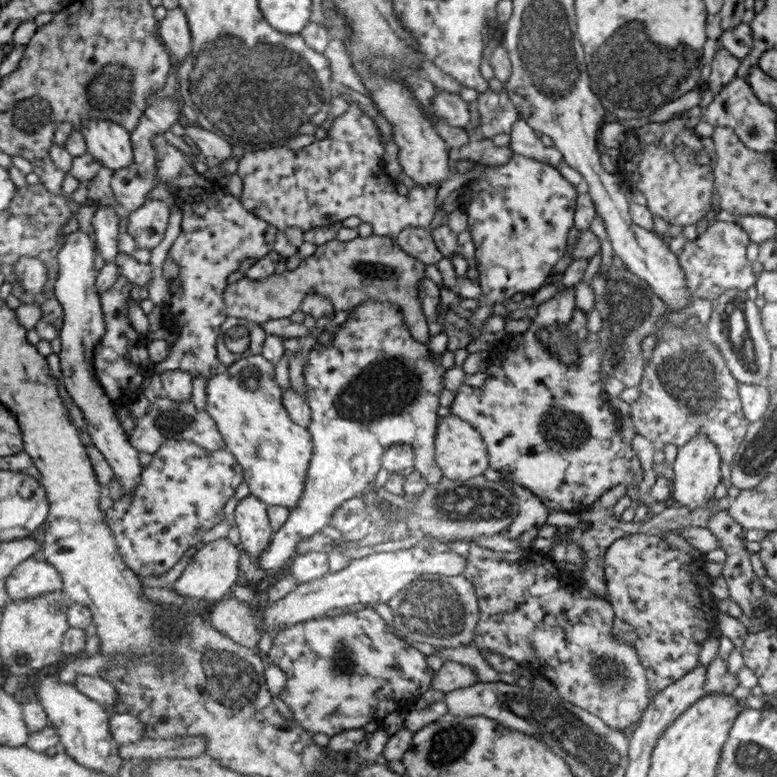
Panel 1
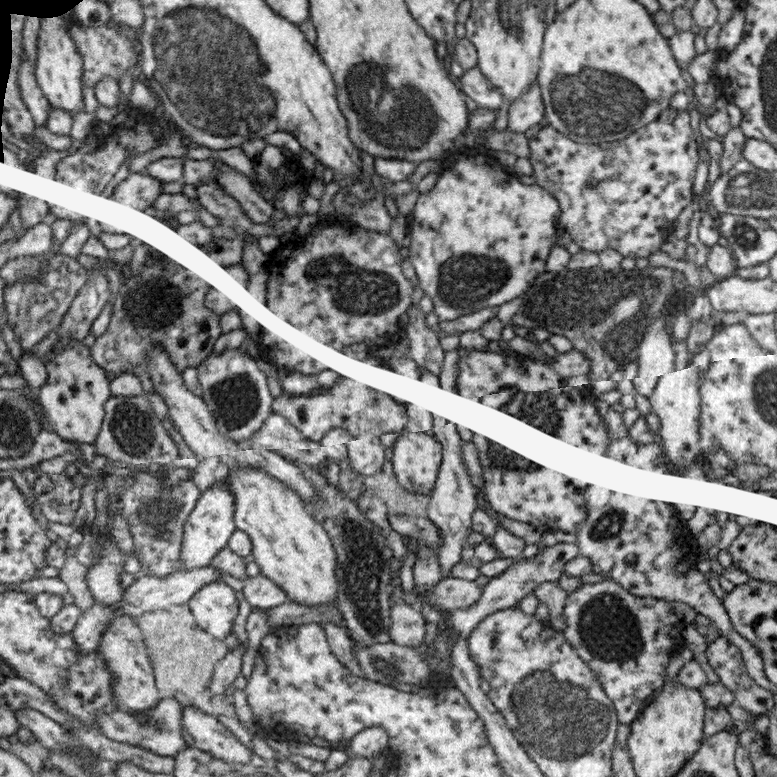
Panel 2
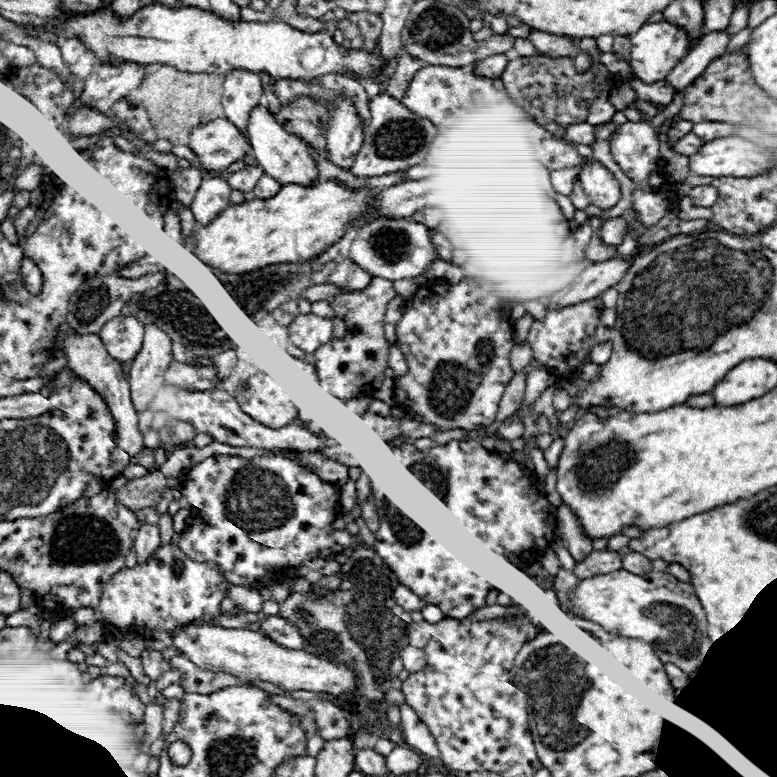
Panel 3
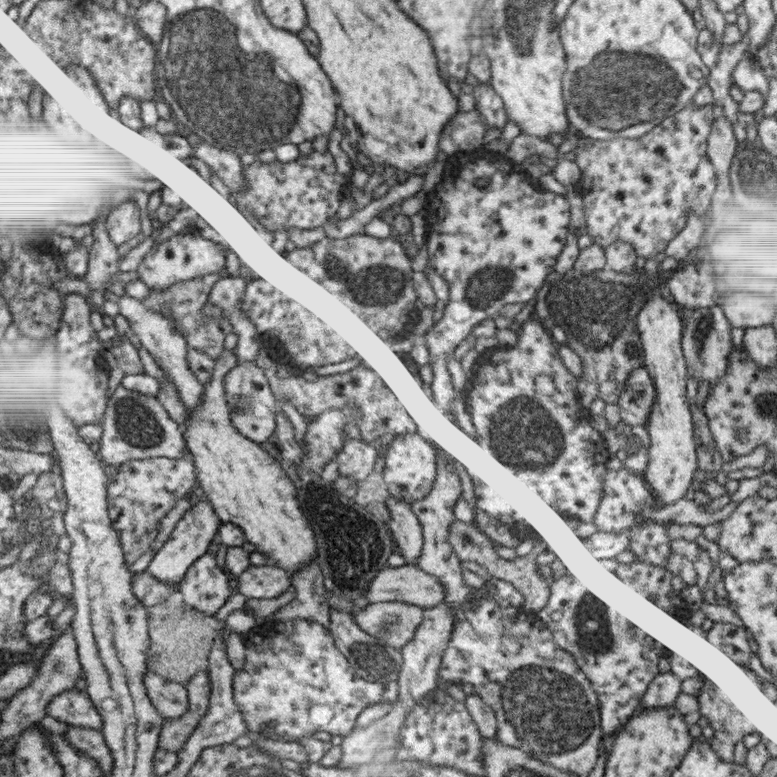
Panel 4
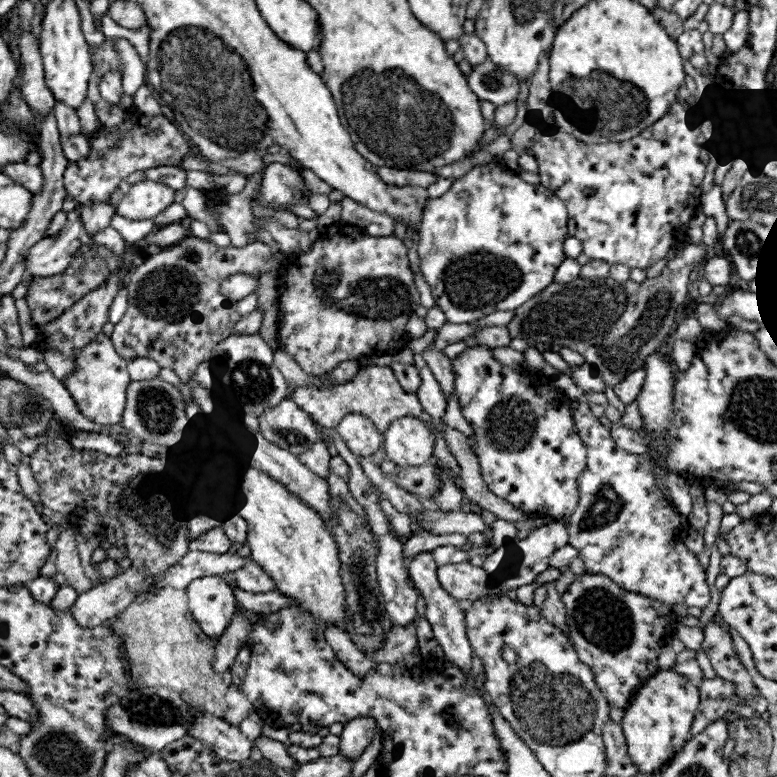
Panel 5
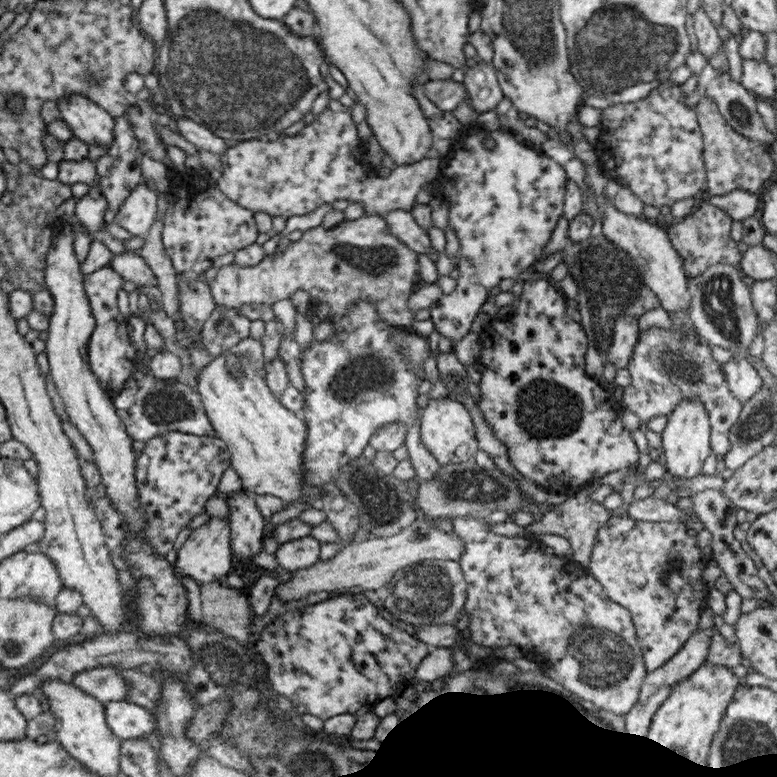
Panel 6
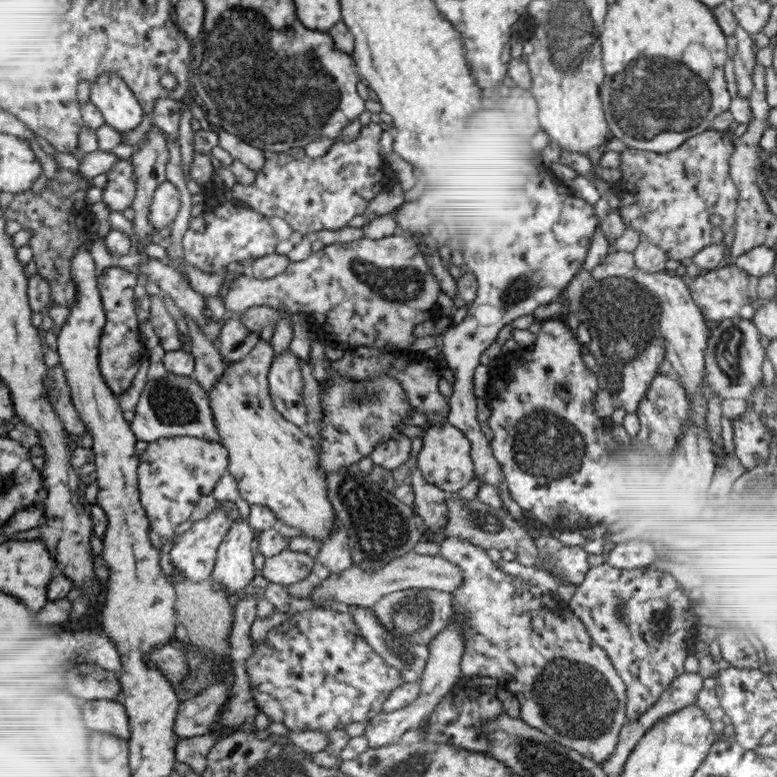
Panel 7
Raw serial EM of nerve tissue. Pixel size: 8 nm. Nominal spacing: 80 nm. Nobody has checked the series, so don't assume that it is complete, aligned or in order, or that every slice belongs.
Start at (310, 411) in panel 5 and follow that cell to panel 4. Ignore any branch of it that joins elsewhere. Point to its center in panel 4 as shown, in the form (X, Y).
(378, 395)

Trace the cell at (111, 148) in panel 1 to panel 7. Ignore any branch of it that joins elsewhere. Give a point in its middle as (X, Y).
(121, 108)

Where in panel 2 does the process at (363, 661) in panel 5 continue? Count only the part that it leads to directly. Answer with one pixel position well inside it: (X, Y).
(340, 645)

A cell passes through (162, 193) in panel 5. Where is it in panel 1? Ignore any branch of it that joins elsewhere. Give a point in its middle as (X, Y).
(147, 226)

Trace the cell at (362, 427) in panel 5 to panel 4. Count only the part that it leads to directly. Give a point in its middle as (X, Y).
(354, 459)

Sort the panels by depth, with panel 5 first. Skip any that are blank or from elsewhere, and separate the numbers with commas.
5, 2, 3, 4, 7, 6, 1

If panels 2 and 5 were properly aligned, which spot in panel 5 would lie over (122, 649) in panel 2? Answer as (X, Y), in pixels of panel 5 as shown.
(116, 638)

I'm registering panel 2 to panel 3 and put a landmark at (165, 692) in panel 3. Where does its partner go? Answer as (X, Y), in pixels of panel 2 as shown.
(736, 481)

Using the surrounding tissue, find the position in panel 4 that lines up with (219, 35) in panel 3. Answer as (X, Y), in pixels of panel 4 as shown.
(100, 625)

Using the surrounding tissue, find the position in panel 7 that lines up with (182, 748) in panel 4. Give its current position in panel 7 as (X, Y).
(202, 731)

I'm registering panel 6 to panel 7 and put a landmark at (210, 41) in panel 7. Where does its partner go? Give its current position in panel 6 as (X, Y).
(170, 37)

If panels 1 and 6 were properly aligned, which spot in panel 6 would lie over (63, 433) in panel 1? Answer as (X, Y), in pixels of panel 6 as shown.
(52, 423)

